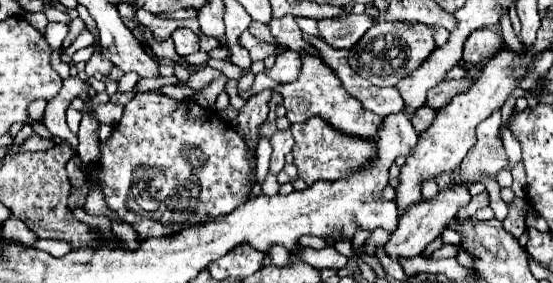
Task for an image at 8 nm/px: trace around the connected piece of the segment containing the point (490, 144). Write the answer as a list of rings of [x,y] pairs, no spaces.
[[[500,109],[494,111],[480,127],[476,129],[478,141],[468,155],[468,163],[460,165],[460,179],[466,183],[476,183],[492,179],[498,171],[508,165],[502,141],[498,139],[498,129],[502,125]]]

